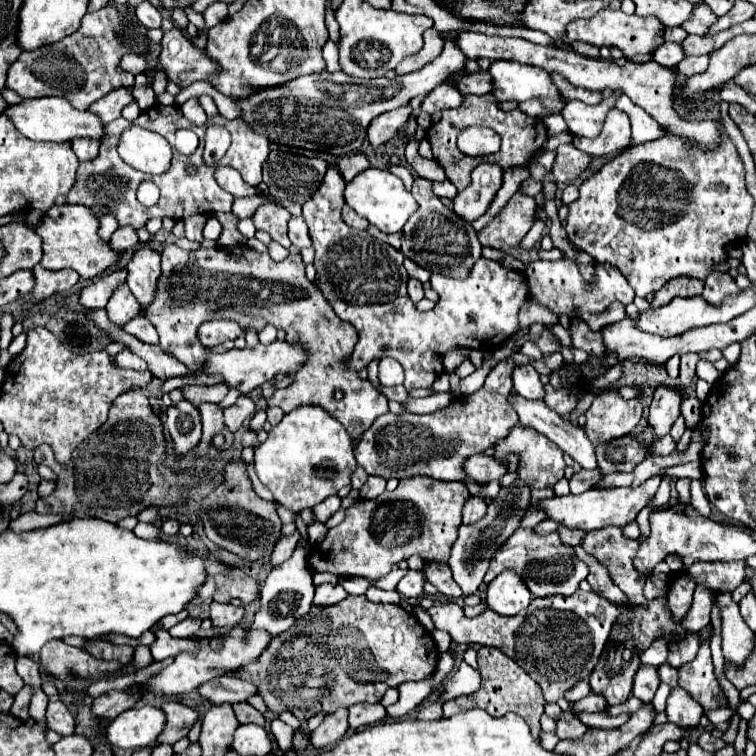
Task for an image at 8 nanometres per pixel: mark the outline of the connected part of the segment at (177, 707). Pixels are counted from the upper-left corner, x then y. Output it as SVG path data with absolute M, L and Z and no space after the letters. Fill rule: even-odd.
M164 702L162 710L166 712L168 722L164 732L158 736L158 742L168 742L168 744L178 742L190 732L194 722L198 720L198 712L180 702Z

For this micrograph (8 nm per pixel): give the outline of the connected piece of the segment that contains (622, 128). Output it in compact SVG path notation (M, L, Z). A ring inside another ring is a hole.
M610 110L604 122L604 128L598 138L592 142L582 142L582 138L574 138L574 146L590 156L606 156L620 152L630 146L630 120L624 112Z

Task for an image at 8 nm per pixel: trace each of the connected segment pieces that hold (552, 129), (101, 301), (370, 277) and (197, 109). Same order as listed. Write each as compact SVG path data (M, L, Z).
M560 114L550 116L550 118L544 118L544 124L546 124L546 128L548 128L548 134L550 134L550 136L554 136L554 134L560 134L560 132L566 132L566 130L568 130L568 128L566 128L566 122L564 122L564 118L562 118Z
M116 270L106 276L96 276L90 284L86 284L80 292L80 302L88 310L104 308L110 296L114 294L114 288L126 282L126 270Z
M330 166L322 186L318 192L304 204L304 220L310 230L312 246L316 250L314 266L316 266L316 284L334 308L334 312L356 326L358 330L358 344L354 346L354 352L348 360L348 368L352 370L362 370L370 364L374 358L384 358L390 356L402 364L406 370L406 380L404 386L406 390L412 388L430 388L436 376L442 374L442 358L448 350L454 348L470 348L470 350L482 350L490 352L498 348L506 338L516 334L518 330L518 310L524 300L528 300L528 284L524 280L524 274L506 270L494 260L478 260L474 264L470 276L466 280L454 280L448 276L438 276L433 273L430 279L431 287L438 292L440 300L432 312L418 312L414 302L410 300L408 294L402 292L402 252L396 248L390 248L388 244L382 244L380 240L372 238L368 232L354 230L344 224L340 210L346 204L344 202L344 180L338 172L336 166Z
M190 98L190 100L184 102L180 108L182 108L182 112L186 114L186 118L188 118L190 122L194 122L197 126L206 122L207 115L200 104L198 104L198 98Z

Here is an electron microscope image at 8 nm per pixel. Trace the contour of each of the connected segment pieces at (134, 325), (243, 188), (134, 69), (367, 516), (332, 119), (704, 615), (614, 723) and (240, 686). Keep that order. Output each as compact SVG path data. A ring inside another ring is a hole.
M138 316L138 318L130 320L128 324L124 324L124 332L142 340L142 342L146 342L146 344L158 344L156 328L144 316Z
M221 166L216 168L214 178L216 178L216 182L220 184L220 187L230 192L232 196L236 196L236 198L244 198L244 196L256 194L256 188L254 186L246 186L246 182L239 176L238 171L231 167Z
M134 53L125 54L120 61L120 66L134 75L146 73L149 70L145 58Z
M412 476L400 480L394 492L382 492L376 500L358 500L354 506L348 508L344 520L328 530L324 542L312 548L308 556L308 564L312 570L332 572L336 576L362 576L370 580L378 580L386 576L394 564L400 560L410 558L412 554L422 556L424 562L448 562L450 548L454 538L458 536L458 526L462 522L462 506L468 500L468 490L464 484L458 482L440 482L430 480L426 476Z
M440 32L440 36L444 40L444 48L436 60L412 74L396 76L394 80L358 80L354 76L346 76L346 72L320 72L300 76L298 80L278 88L256 92L250 98L236 98L236 102L242 106L244 122L254 126L254 130L266 136L270 142L328 152L342 158L360 150L362 142L366 140L366 128L376 116L408 104L414 96L434 90L448 76L464 70L466 56L462 56L458 44L454 44L458 32Z
M698 586L698 592L694 594L694 604L692 610L688 612L688 616L680 622L674 624L670 610L668 610L668 618L666 618L666 604L664 598L656 598L648 604L636 606L636 604L628 604L628 606L620 606L622 616L618 618L618 624L614 624L612 632L610 632L610 640L606 642L606 648L598 660L598 664L594 666L592 674L590 674L590 686L592 692L606 696L608 704L622 704L628 700L630 692L632 692L632 680L634 674L640 666L640 654L658 638L658 636L668 636L672 640L682 640L686 634L690 632L698 632L700 628L704 628L706 624L710 624L710 612L714 606L714 592L706 586Z
M581 712L578 714L578 718L588 727L610 729L619 728L620 726L622 726L629 720L630 715L627 713L623 713L618 716L611 717L604 712L599 713Z
M222 676L214 678L198 688L198 692L208 698L212 704L236 704L236 702L246 702L250 696L258 696L258 688L254 688L252 682L232 678L232 676Z

